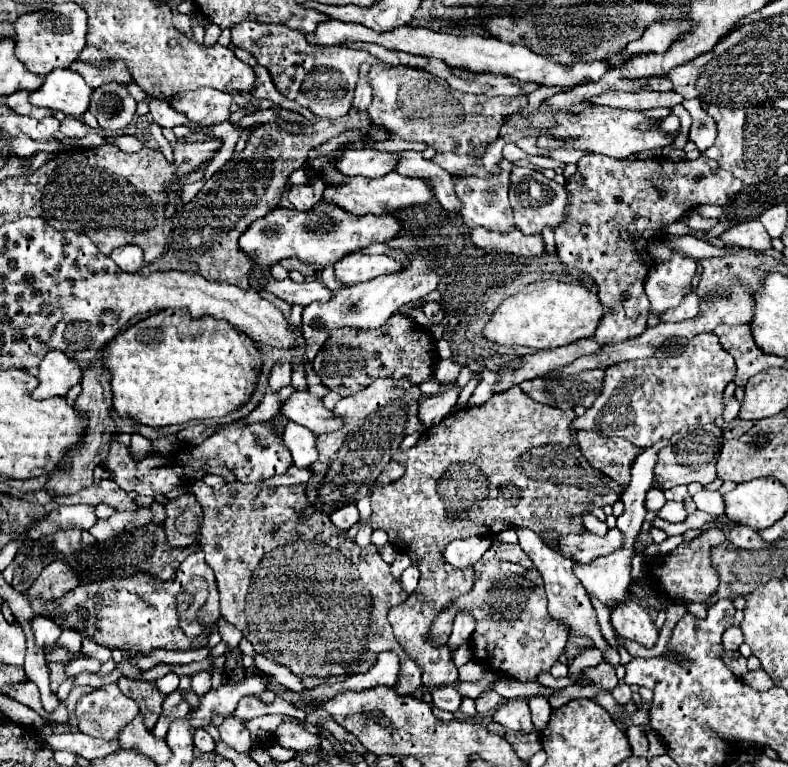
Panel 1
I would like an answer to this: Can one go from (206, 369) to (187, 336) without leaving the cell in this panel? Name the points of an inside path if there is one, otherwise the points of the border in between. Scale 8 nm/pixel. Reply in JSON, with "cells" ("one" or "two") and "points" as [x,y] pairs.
{"cells":"one","points":[[202,357]]}

